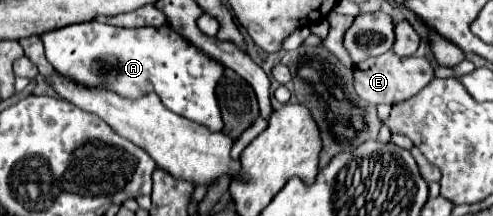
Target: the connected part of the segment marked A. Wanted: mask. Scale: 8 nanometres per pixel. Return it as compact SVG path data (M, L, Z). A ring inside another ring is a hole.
M87 21L43 33L41 39L51 67L85 89L109 89L125 99L157 93L169 111L205 125L211 131L223 127L215 95L215 87L225 71L223 63L197 49L191 41L179 37L179 33L167 25L123 29Z

